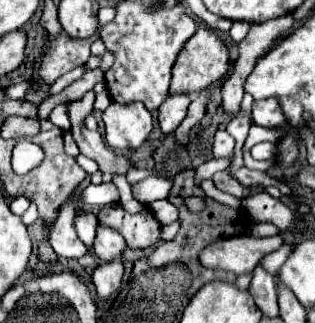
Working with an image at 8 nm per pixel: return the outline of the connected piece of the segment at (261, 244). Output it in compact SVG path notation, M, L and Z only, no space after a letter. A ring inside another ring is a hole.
M281 234L271 238L253 238L253 236L237 236L231 240L219 240L209 244L199 260L205 268L221 268L235 274L253 272L259 260L285 244Z

